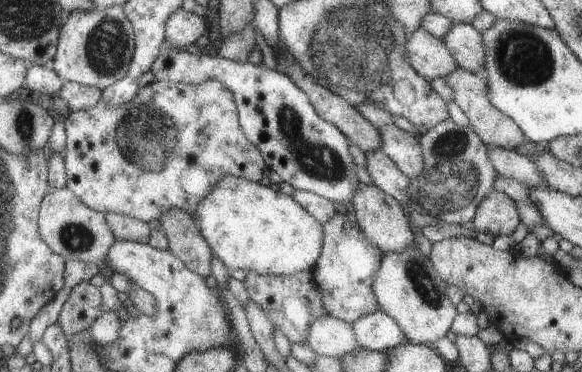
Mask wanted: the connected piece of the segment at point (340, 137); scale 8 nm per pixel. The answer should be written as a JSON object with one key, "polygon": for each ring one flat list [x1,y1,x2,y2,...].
{"polygon":[[163,50,157,56,157,59,152,63,150,67,150,72,154,75,157,80,167,80,168,82,181,82,184,84,200,84,209,79,216,79,220,81,229,91,232,93,233,101,236,105,236,112,238,117,238,124,243,132,243,135,249,140,249,143,252,143,262,155,262,160,264,163,264,167,266,172,275,171,279,177,281,177,282,181,286,181,293,187,294,190,305,190,315,195,324,197,333,203,334,206,342,208,342,205,346,201,350,201,351,196,353,195,354,189,356,185,359,184,357,181,357,177,353,172,355,168,355,163,352,160,350,151,348,150,348,139,337,129,333,124,326,122,317,112,314,111,309,98,303,93,294,83,285,75,284,73,278,72,277,70,271,70,266,68,265,66,255,66,250,64,248,61,245,63,237,63,218,55,208,55,208,54,195,54,189,53,187,51,172,51,172,50]]}

